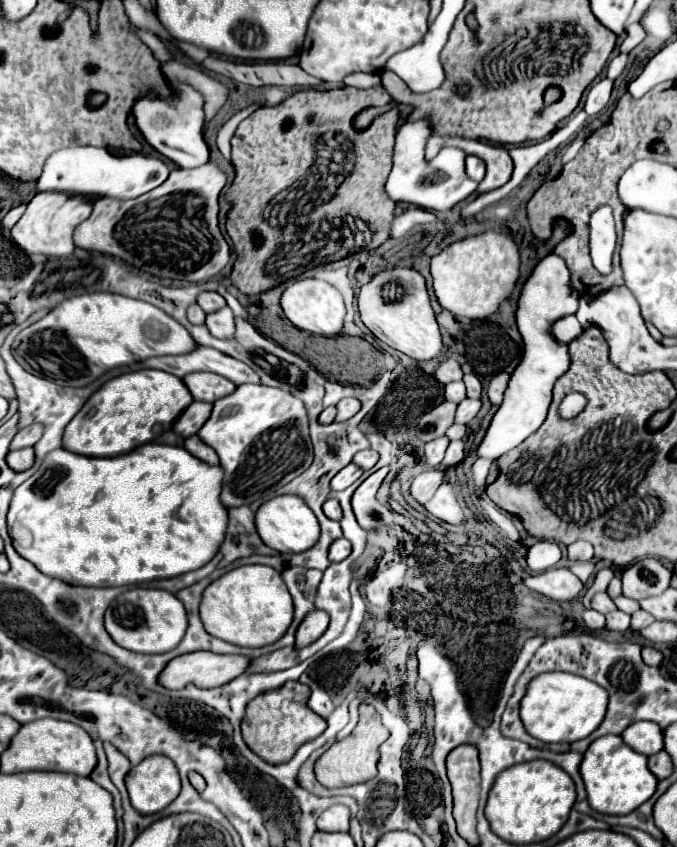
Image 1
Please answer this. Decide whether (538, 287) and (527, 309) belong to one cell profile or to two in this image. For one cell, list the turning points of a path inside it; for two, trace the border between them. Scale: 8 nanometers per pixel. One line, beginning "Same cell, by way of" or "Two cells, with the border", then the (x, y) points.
Same cell, by way of (536, 298)

